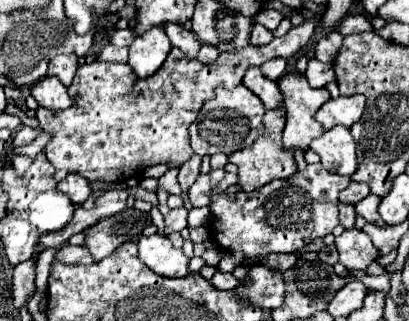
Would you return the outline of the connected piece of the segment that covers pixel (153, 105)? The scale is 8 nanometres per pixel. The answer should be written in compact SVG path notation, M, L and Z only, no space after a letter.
M306 20L266 46L246 46L242 50L222 52L214 64L188 60L180 48L172 48L158 72L144 80L136 78L128 64L98 60L84 64L78 68L74 82L68 88L74 102L70 108L36 110L40 128L50 134L50 142L44 148L46 158L56 170L78 172L90 182L124 182L156 164L182 166L194 154L188 126L196 120L204 102L214 96L214 88L234 88L242 84L244 72L252 66L262 66L266 60L292 58L306 46L314 26L314 20Z

